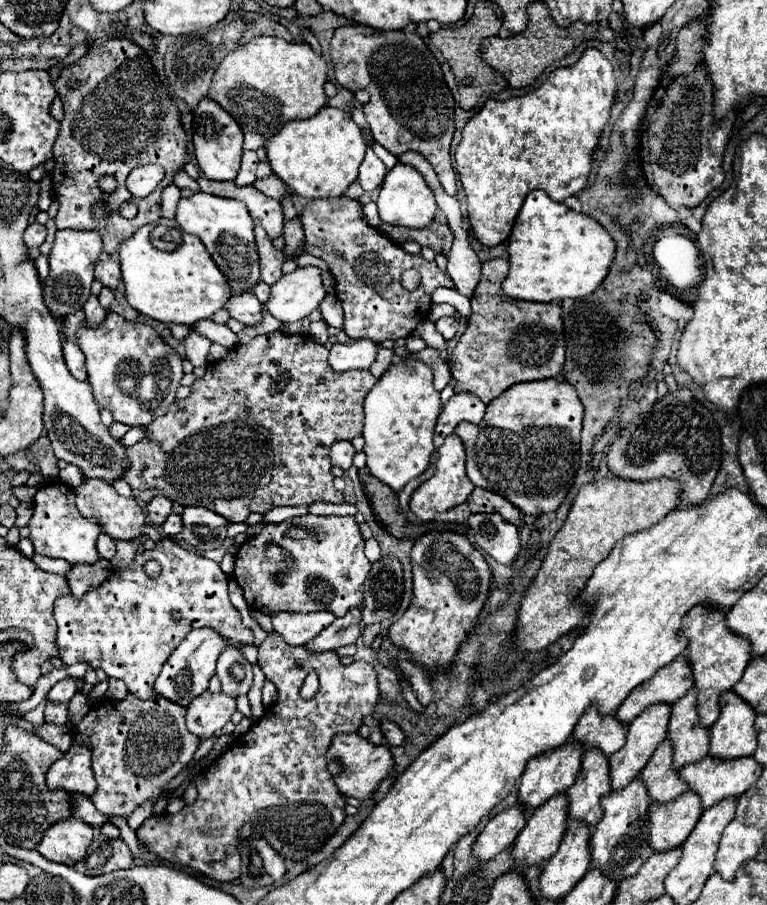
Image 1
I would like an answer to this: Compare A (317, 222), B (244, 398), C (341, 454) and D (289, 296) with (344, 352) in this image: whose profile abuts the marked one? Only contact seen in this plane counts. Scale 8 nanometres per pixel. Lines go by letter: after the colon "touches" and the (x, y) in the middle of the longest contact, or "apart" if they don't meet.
A: touches (367, 338)
B: touches (341, 372)
C: apart
D: apart

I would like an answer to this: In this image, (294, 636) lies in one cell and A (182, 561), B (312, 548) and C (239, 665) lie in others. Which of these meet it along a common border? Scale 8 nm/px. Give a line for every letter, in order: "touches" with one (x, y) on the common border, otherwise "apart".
A: apart
B: touches (306, 612)
C: apart

